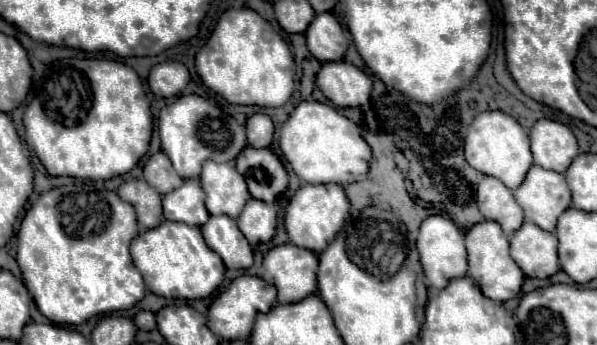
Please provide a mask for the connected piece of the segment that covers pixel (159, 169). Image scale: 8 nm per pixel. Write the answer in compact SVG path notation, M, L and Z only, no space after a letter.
M157 152L147 160L147 164L143 168L143 176L145 176L147 184L151 188L155 188L159 194L167 194L183 184L183 180L175 174L175 170L171 166L171 160L163 152Z

